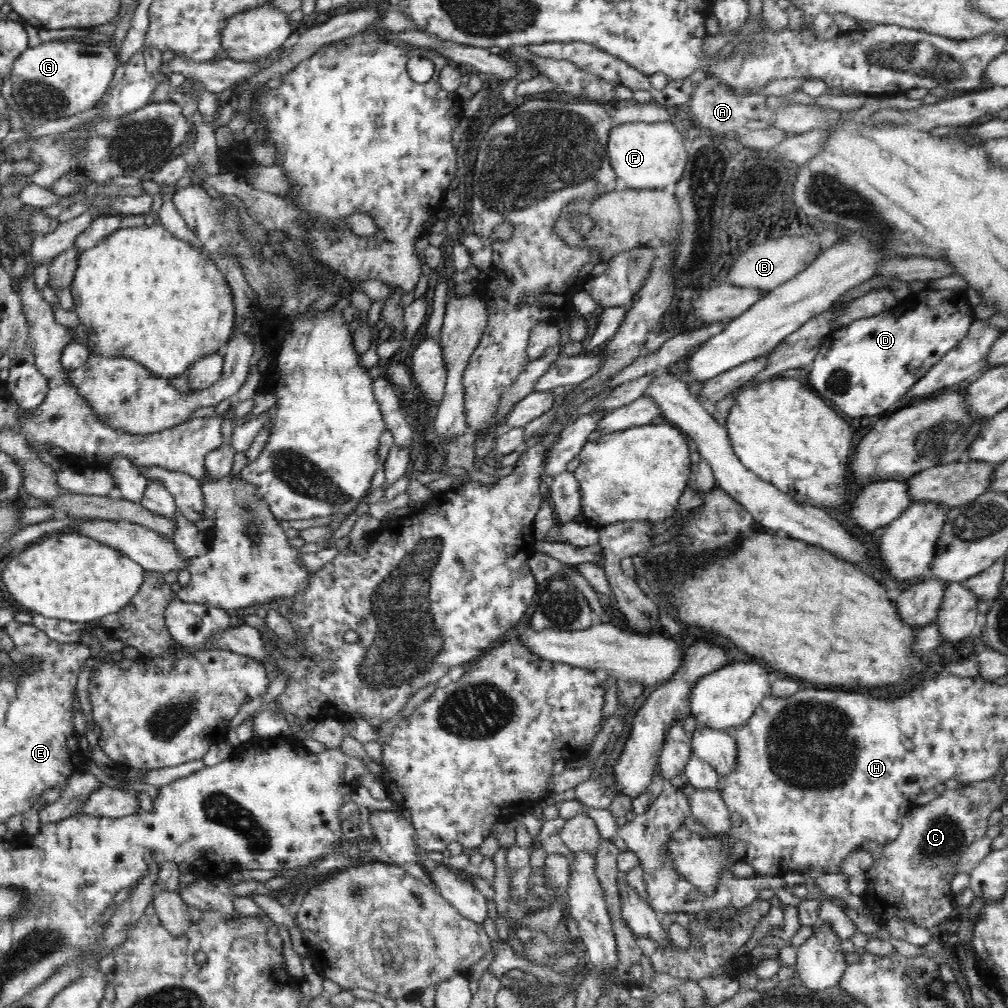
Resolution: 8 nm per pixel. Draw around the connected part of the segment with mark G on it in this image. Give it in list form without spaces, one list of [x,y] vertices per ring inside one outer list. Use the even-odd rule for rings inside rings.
[[[52,40],[29,47],[19,55],[9,76],[13,100],[22,119],[32,117],[55,121],[72,117],[91,109],[106,94],[117,64],[117,54],[105,44],[95,46]]]

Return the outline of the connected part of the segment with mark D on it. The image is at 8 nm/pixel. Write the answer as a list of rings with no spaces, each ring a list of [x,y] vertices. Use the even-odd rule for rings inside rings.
[[[923,288],[898,300],[892,310],[851,322],[824,339],[808,373],[809,387],[826,401],[826,404],[850,418],[884,414],[890,406],[904,398],[930,368],[936,366],[942,357],[954,348],[967,334],[975,315],[966,295],[966,290]]]

